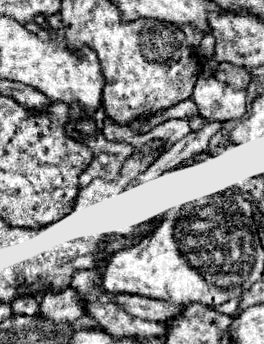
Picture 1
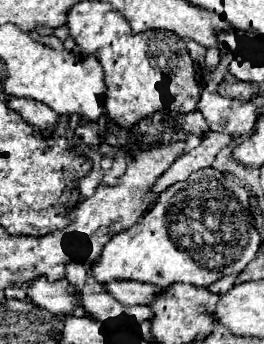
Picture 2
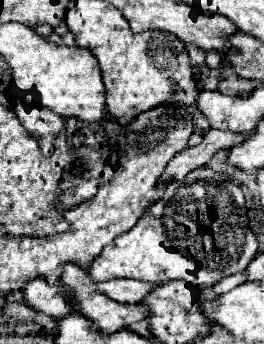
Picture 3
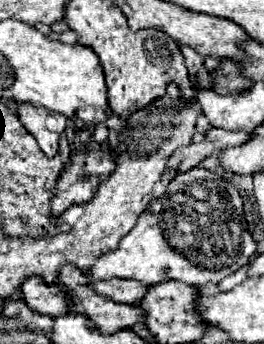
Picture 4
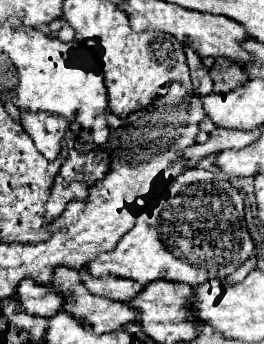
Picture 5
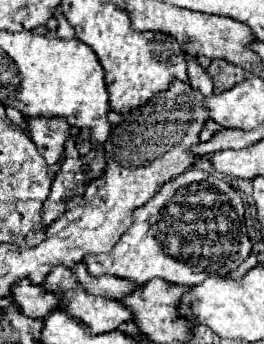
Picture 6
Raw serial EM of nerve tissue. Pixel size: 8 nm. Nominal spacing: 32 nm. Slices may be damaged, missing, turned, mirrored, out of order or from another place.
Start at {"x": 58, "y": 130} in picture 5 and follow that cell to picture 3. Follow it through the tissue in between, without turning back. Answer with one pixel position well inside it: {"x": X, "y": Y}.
{"x": 46, "y": 127}

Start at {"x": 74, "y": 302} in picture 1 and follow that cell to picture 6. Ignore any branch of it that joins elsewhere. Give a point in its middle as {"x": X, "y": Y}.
{"x": 34, "y": 302}

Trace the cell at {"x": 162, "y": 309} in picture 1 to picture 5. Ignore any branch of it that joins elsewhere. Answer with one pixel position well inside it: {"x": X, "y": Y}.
{"x": 117, "y": 289}

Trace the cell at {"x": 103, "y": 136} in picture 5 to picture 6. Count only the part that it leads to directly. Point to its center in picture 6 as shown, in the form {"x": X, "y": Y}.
{"x": 42, "y": 77}

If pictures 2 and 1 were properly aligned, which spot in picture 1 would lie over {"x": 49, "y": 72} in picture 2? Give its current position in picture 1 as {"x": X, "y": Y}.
{"x": 44, "y": 59}

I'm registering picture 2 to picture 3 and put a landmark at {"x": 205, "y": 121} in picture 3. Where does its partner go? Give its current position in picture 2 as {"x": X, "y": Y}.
{"x": 206, "y": 122}

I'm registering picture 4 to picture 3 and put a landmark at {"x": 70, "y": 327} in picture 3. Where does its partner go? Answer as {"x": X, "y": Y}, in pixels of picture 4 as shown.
{"x": 72, "y": 327}

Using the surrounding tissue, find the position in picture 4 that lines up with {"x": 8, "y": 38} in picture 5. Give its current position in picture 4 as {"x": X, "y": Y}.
{"x": 6, "y": 38}

